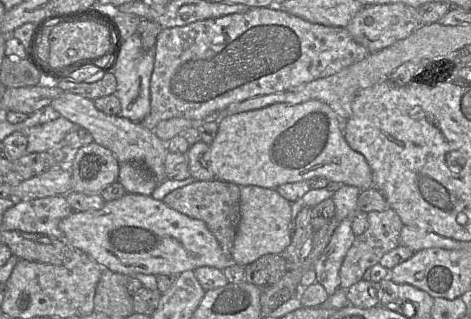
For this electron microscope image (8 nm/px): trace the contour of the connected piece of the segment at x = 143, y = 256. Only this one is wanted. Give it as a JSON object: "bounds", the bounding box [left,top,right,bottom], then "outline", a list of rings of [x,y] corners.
{"bounds":[59,193,235,276],"outline":[[[126,193],[119,199],[106,202],[99,210],[73,211],[61,220],[59,227],[63,233],[63,239],[72,248],[87,254],[103,269],[127,276],[133,276],[136,273],[179,275],[184,271],[194,271],[203,266],[224,270],[230,264],[235,264],[231,257],[223,253],[219,242],[203,221],[180,213],[151,195]]]}

